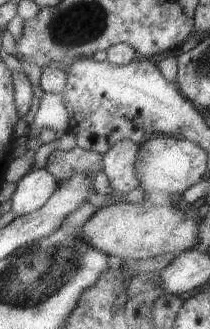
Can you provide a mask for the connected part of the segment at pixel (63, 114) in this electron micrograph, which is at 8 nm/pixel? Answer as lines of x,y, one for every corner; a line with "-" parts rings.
45,93
40,100
39,109
31,124
29,139
35,139
43,128
67,133
69,131
69,115
64,105
62,94

